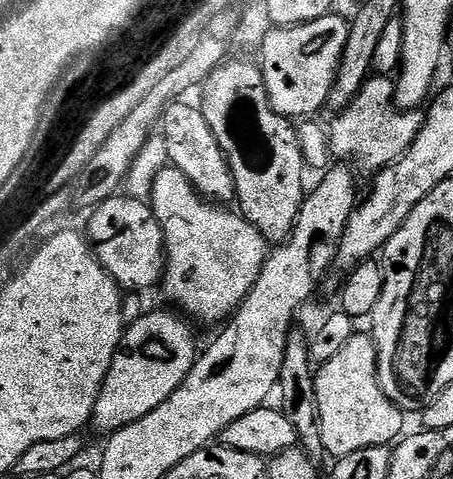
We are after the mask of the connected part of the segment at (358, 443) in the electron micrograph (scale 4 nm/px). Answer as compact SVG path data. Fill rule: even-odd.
M355 333L331 361L315 371L318 431L330 456L359 453L359 449L389 447L402 438L406 412L396 407L383 393L377 380L377 347L368 334Z

